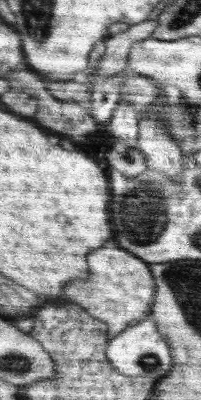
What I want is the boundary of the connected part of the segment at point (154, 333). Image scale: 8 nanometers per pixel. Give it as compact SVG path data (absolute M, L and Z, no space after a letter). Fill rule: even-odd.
M150 316L139 323L131 324L117 336L111 337L107 354L110 363L119 373L131 377L147 376L147 378L157 380L157 378L163 378L169 372L169 368L175 365L171 364L171 347L161 335L157 323Z

